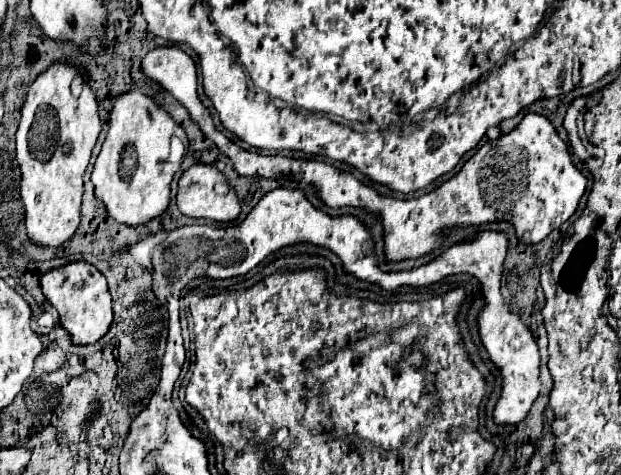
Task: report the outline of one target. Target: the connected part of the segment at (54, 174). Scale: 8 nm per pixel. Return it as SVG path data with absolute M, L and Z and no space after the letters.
M57 62L49 70L45 70L29 88L27 100L21 110L21 122L17 130L17 162L21 168L21 182L19 192L25 204L25 224L27 236L37 246L51 246L59 248L69 242L79 226L81 214L81 194L83 194L83 174L89 166L93 148L101 134L101 120L97 112L95 92L83 82L81 92L73 90L73 82L79 70L67 62Z

